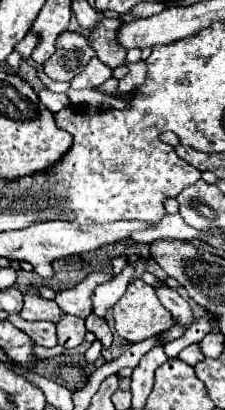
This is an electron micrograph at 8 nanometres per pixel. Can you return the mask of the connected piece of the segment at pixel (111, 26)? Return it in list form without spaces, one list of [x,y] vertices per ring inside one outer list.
[[[101,19],[99,25],[89,35],[91,45],[97,53],[97,59],[103,61],[107,67],[115,69],[125,65],[125,49],[115,43],[115,31],[121,25],[121,19]]]

